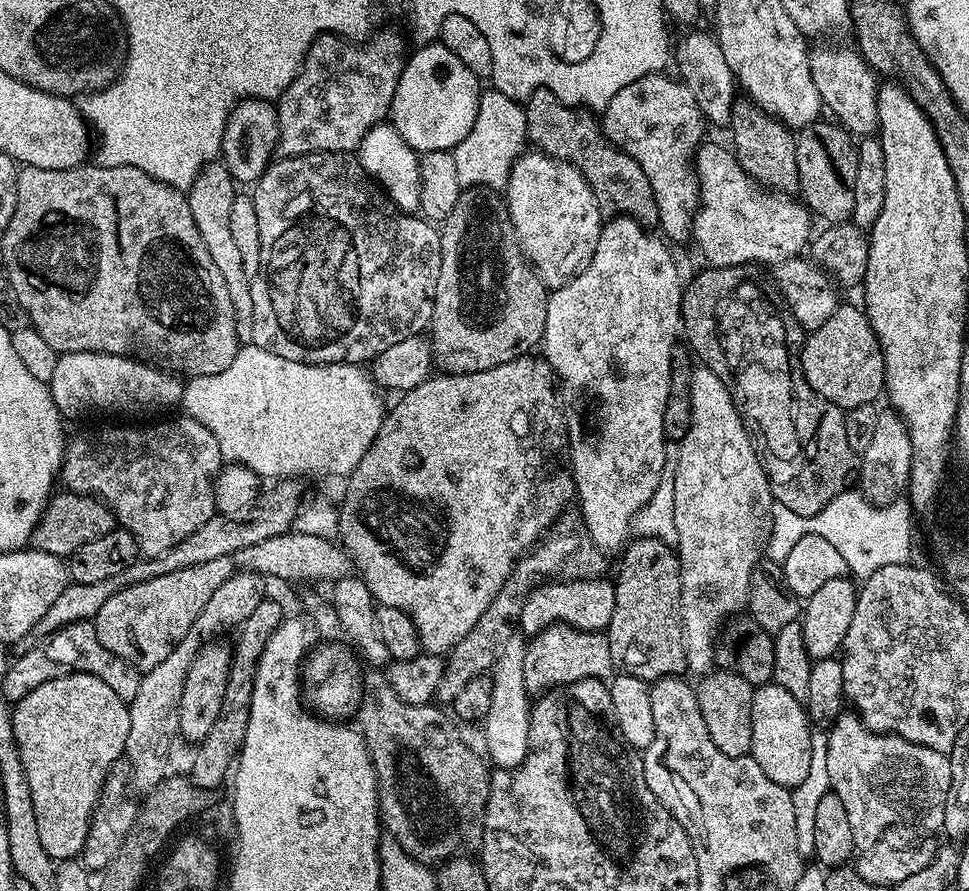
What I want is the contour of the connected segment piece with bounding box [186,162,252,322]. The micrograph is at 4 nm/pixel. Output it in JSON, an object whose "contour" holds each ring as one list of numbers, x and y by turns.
{"contour":[[213,162,204,165,204,171,199,172,194,182,187,188,186,195,190,214,194,214,194,226,198,226,198,234,202,236,202,242,206,244,206,250,210,252,210,258,214,266,218,266,218,274,222,274,222,282,226,282,226,294,230,294,230,302,236,311,236,319,240,322,251,321,252,318,252,285,246,270,242,270,242,258,238,255,238,246,234,238,230,238,230,206,234,206,234,198,238,195,237,185,232,175,224,169,223,163]]}

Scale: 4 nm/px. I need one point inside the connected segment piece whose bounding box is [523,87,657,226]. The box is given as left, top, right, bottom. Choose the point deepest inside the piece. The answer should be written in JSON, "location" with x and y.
{"location":[569,133]}

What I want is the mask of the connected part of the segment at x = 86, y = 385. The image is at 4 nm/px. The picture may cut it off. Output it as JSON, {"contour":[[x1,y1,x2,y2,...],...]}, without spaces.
{"contour":[[66,352,57,355,50,387,54,402,64,418,148,416,151,412,164,412,174,407,186,396,181,377,140,360,131,360,128,356,111,356,101,352]]}

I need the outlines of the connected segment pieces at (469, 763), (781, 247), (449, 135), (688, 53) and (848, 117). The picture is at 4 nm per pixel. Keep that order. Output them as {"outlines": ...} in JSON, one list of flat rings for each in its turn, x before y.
{"outlines":[[[367,669,363,673,362,678,363,694,359,709,356,713,356,722,358,730,364,739,364,744,367,746,368,753,371,756,372,765,376,772,376,789,380,795,380,811,382,813,382,824,385,829,392,835,397,842,406,850,406,854,410,854,420,864,429,866,439,866,446,860,451,860,453,856,461,851,463,844,475,845,477,841,484,835,484,815,486,814,486,802,490,794,490,782,492,781,489,767,485,759,481,758,462,740,457,728,454,726,455,721,443,713,445,712,437,705,427,704,412,704,402,702,397,692,389,683,387,675,384,675,377,669]],[[701,143,694,157,694,171,700,184,700,206,692,219,691,234,691,239,696,240,701,254,708,259,707,263,713,268,729,268,753,262,760,266,774,266,803,253,800,251,807,246,808,235,812,232,813,217,807,207,800,202,795,204,791,195,782,192,769,191,767,194,761,194,757,185,746,174,746,170,742,170,731,147,724,145,723,148,720,144,708,143]],[[424,42,419,45,416,53,409,55,404,62,404,69,398,78,398,86,394,90,390,123,402,134,402,138,417,154,430,150,447,152,455,148,466,134,470,134,470,126,474,126,474,118,478,112,478,102,482,91,481,81,454,54,454,50,446,50,446,46,439,42]],[[688,30,680,41,674,44,674,68,678,71,679,79,694,94,694,102,698,102,698,110,704,115,709,125,731,125,732,104,738,98,738,81,730,70,726,57,722,55,722,46,716,41,715,35]],[[824,44,821,48,813,47,808,54,810,74,814,74,814,86,818,89,821,105,833,112,835,123,851,132,856,138,872,138,877,135,878,87,877,73,864,61,855,47,839,48,836,44]]]}

